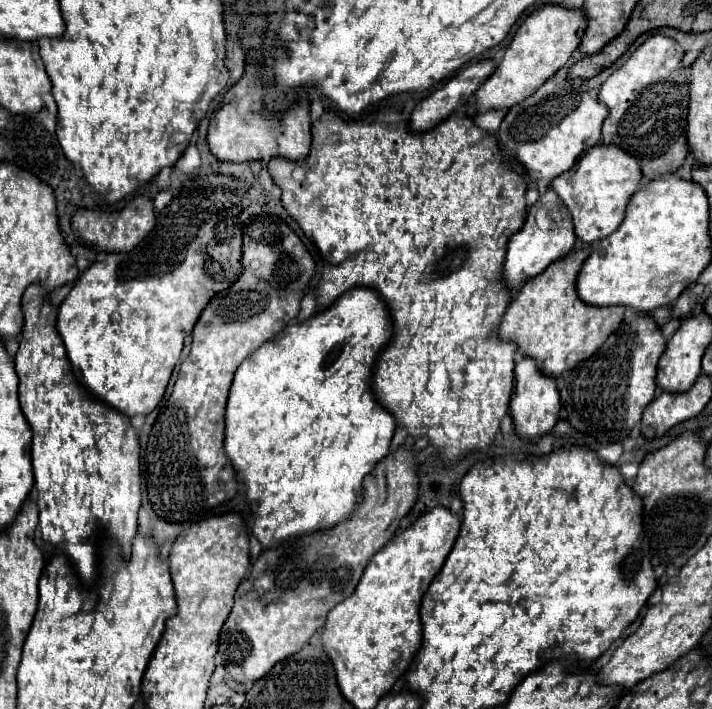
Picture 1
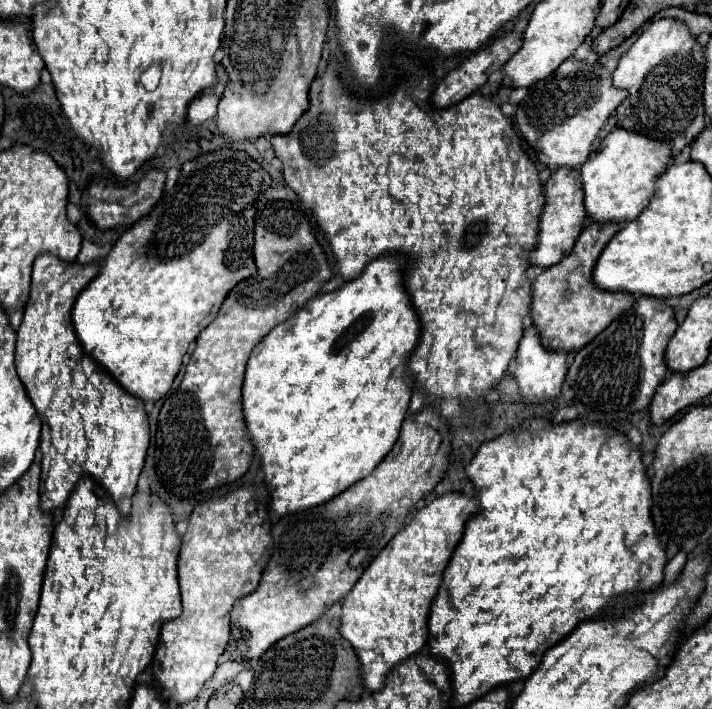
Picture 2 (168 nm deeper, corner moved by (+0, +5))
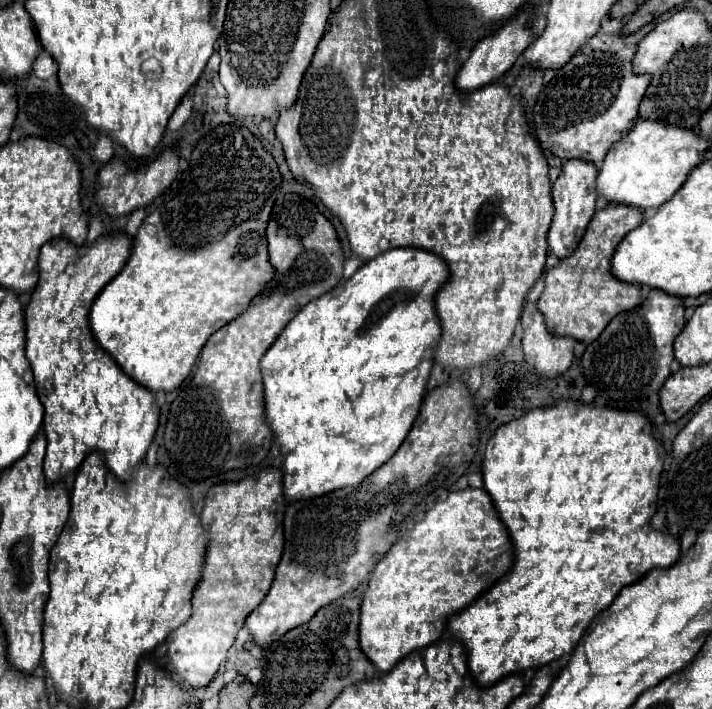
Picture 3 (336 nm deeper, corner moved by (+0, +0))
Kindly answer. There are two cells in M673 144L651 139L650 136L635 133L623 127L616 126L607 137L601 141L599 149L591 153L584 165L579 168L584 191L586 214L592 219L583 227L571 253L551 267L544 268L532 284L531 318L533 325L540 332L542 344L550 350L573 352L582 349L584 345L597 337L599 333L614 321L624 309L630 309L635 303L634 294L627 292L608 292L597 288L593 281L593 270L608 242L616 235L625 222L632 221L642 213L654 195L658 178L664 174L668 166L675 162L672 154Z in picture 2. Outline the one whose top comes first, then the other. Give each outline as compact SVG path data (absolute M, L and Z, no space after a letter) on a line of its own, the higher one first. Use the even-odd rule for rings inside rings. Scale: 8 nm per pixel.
M616 126L607 137L601 141L599 149L591 153L584 165L579 168L584 191L586 214L593 222L615 222L625 224L642 213L654 195L658 178L664 174L668 166L675 162L672 154L673 144L651 139L650 136L635 133L623 127Z
M591 222L583 227L571 253L551 267L544 268L532 284L531 318L540 332L542 344L550 350L573 352L597 337L624 309L635 303L634 294L608 292L597 288L593 270L608 242L621 229L615 222Z

